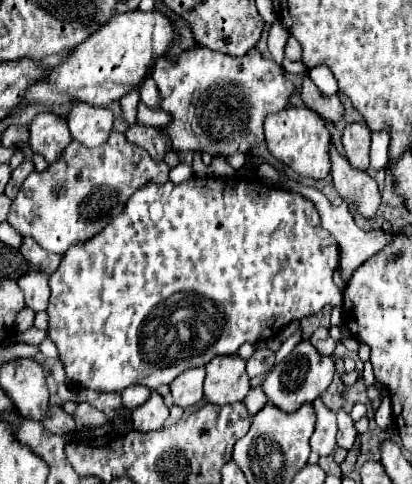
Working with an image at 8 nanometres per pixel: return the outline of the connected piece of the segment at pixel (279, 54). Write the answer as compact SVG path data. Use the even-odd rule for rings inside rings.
M274 21L274 25L270 27L270 33L268 33L268 51L276 63L284 61L284 47L286 47L288 37L290 37L290 33L286 33L284 27L278 21Z

